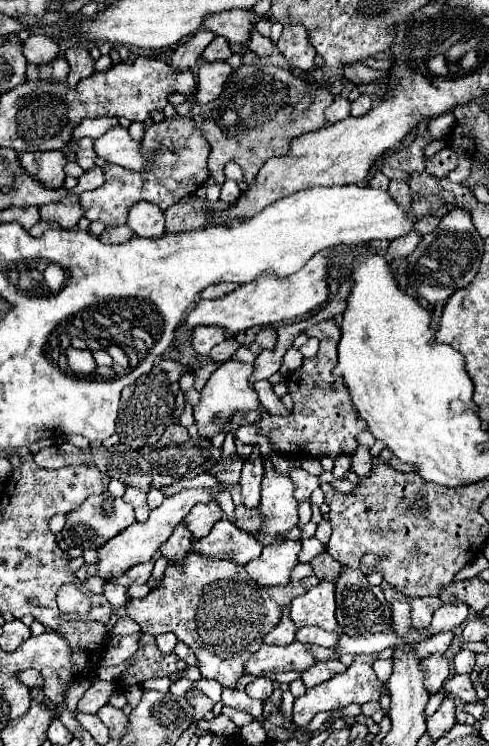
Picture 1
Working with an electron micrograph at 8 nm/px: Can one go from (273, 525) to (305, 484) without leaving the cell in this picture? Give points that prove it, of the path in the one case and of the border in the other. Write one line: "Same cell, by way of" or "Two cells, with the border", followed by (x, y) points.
Two cells, with the border (288, 475), (290, 476), (290, 479), (292, 479), (292, 481), (294, 482), (294, 495), (299, 502)

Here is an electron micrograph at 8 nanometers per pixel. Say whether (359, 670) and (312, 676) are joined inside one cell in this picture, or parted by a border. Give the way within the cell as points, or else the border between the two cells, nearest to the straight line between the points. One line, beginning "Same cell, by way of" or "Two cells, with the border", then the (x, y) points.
Two cells, with the border (307, 689), (332, 679), (334, 675), (341, 675), (347, 667)

